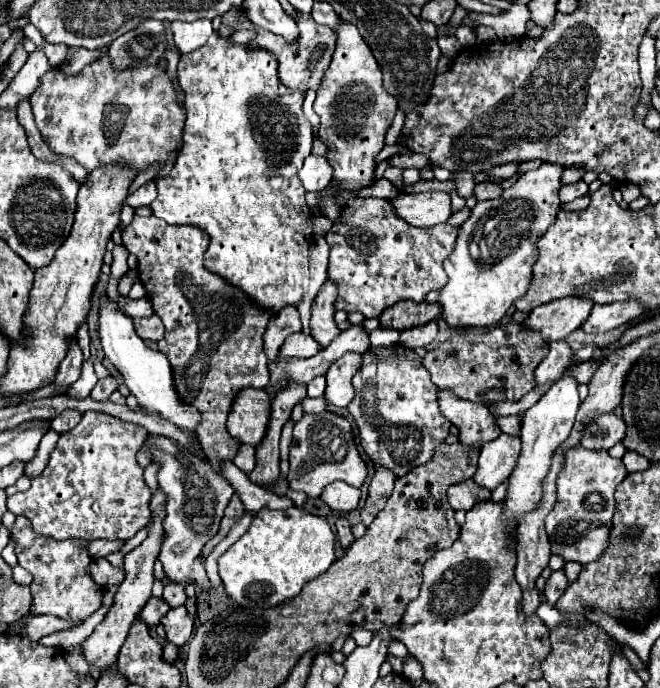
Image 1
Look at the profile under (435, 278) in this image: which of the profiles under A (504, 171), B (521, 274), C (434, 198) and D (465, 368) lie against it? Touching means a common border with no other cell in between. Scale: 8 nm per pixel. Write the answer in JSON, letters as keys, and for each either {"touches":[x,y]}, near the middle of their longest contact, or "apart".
{"A":"apart","B":{"touches":[446,257]},"C":{"touches":[411,223]},"D":"apart"}

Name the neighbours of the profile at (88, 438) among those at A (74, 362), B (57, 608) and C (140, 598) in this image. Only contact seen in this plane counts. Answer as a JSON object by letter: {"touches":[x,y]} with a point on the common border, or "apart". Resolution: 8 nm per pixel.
{"A":"apart","B":{"touches":[45,536]},"C":{"touches":[150,510]}}

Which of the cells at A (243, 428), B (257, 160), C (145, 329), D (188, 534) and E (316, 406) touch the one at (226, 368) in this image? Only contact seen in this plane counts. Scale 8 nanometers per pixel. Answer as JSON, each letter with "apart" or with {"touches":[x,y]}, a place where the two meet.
{"A":{"touches":[231,408]},"B":{"touches":[208,269]},"C":{"touches":[163,325]},"D":{"touches":[213,470]},"E":"apart"}

